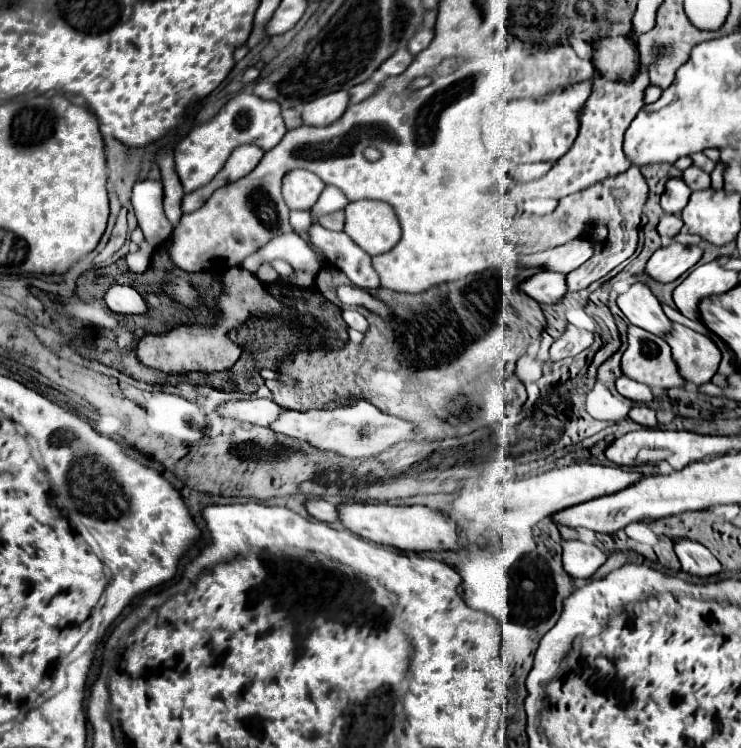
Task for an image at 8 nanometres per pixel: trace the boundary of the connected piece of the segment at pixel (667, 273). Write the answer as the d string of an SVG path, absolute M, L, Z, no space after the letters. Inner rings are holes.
M671 242L665 248L655 250L655 254L645 264L645 274L655 282L673 282L701 258L703 250L699 246L685 248L679 242Z

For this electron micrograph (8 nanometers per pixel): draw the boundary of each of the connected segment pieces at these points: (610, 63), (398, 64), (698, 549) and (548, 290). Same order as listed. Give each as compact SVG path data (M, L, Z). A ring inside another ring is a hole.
M627 36L603 38L595 44L593 64L603 78L631 82L639 70L637 44Z
M397 50L397 54L393 54L393 58L389 58L389 62L385 62L385 66L381 66L381 76L399 76L403 74L409 64L413 62L413 54L407 50Z
M677 540L675 542L675 552L677 558L681 562L681 570L693 576L715 576L721 572L721 564L719 560L701 544L697 542L689 542L689 540Z
M541 270L539 274L523 282L521 288L525 294L535 298L539 304L555 304L567 292L565 276L559 272L551 272L551 270Z

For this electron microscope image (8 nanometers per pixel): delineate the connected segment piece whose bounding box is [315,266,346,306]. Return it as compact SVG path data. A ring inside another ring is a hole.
M325 266L325 268L317 274L315 283L319 293L336 306L341 306L336 296L336 288L338 284L341 284L341 281L346 281L346 276L343 276L339 270L333 270L333 268Z

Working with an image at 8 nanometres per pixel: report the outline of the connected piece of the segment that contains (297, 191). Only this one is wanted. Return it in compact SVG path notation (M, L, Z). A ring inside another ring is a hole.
M289 170L283 178L283 198L291 210L311 210L323 186L325 184L309 170Z

